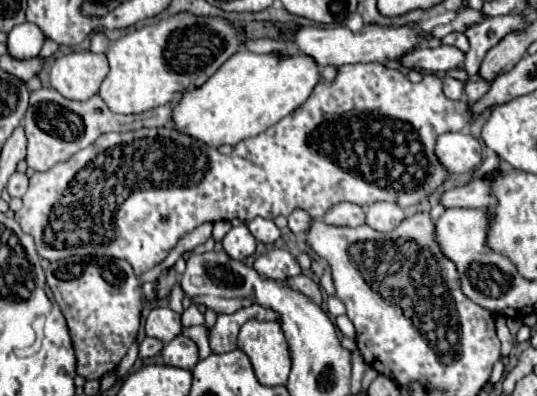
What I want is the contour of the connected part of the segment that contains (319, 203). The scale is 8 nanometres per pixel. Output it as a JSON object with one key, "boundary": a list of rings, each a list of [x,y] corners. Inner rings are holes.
{"boundary":[[[358,63],[358,65],[342,65],[336,79],[334,81],[322,81],[316,85],[316,89],[312,91],[310,99],[300,105],[296,111],[292,111],[290,115],[286,115],[284,119],[280,119],[276,125],[272,125],[270,129],[266,129],[264,133],[244,139],[240,141],[228,155],[216,151],[216,147],[204,145],[202,141],[196,141],[194,137],[188,137],[186,133],[180,133],[176,129],[170,127],[152,127],[152,129],[136,129],[136,131],[128,131],[128,133],[102,133],[96,141],[96,145],[88,145],[88,149],[82,149],[80,153],[74,153],[68,161],[60,161],[56,163],[52,169],[44,171],[44,173],[34,173],[30,177],[30,187],[26,191],[26,195],[22,197],[22,209],[16,213],[16,221],[22,227],[24,233],[32,235],[36,241],[36,249],[38,255],[48,259],[48,261],[58,261],[70,255],[108,255],[108,257],[116,257],[116,259],[126,259],[136,275],[140,277],[142,273],[146,273],[148,269],[152,269],[154,265],[158,265],[168,251],[176,245],[176,241],[192,231],[194,227],[202,225],[204,221],[220,221],[220,219],[244,219],[244,221],[252,221],[254,217],[264,217],[264,219],[274,219],[278,215],[288,217],[290,211],[294,209],[304,209],[308,211],[314,219],[322,219],[322,215],[336,203],[340,201],[350,201],[350,203],[358,203],[358,205],[370,205],[376,201],[392,201],[398,203],[400,207],[410,207],[410,205],[418,205],[422,201],[426,201],[448,177],[450,173],[444,169],[444,165],[440,165],[436,153],[434,153],[434,145],[438,135],[448,133],[448,131],[462,131],[466,127],[470,127],[474,123],[472,111],[470,111],[470,103],[466,101],[452,101],[448,97],[444,97],[442,93],[442,79],[428,73],[424,77],[424,81],[420,83],[410,83],[408,77],[396,69],[388,69],[382,63]]]}

